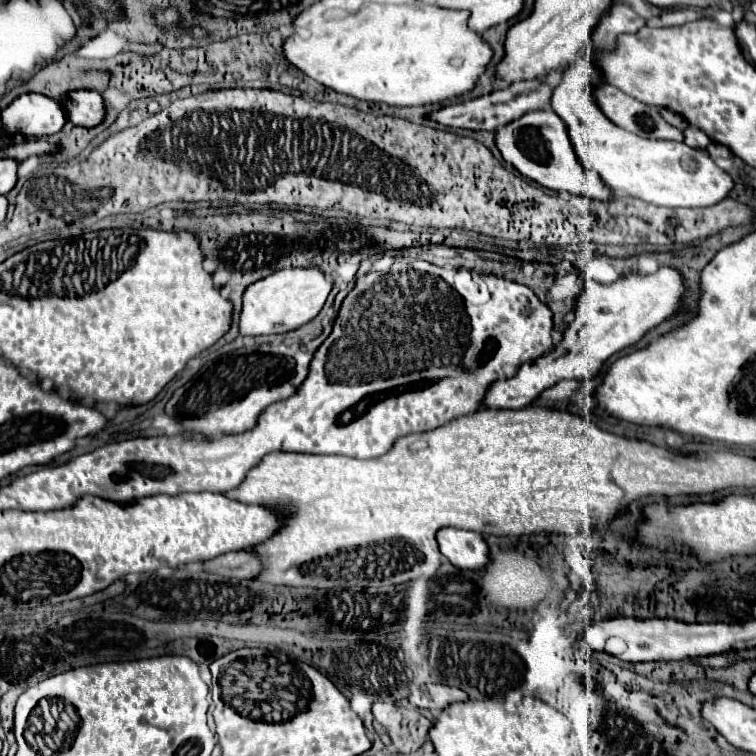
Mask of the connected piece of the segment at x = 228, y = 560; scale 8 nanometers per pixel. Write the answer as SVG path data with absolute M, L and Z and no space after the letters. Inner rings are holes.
M250 550L222 554L214 560L204 562L202 566L206 570L220 574L220 576L226 576L226 578L246 578L246 580L256 578L264 570L264 564L258 558L258 554L254 554Z

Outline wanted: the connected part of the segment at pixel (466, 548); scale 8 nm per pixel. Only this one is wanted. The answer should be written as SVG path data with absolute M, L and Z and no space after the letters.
M442 528L438 544L440 552L460 570L484 570L490 562L490 548L478 532Z

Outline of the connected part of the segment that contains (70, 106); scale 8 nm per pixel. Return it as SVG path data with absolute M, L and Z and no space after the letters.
M76 90L70 92L66 100L62 100L64 110L68 112L68 118L76 126L98 126L106 118L104 100L94 90Z

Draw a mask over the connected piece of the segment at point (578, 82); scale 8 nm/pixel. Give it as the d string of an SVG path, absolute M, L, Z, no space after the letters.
M582 48L578 60L564 70L562 82L552 92L552 108L562 118L564 126L566 126L566 132L570 136L572 148L574 148L580 164L584 166L584 170L596 172L602 178L602 182L610 188L610 192L614 196L632 196L632 198L640 198L640 200L644 200L648 204L656 204L656 206L706 208L706 206L712 206L714 202L720 202L720 200L724 200L728 196L728 192L734 186L732 178L722 168L718 168L704 150L694 150L694 148L686 146L684 142L640 138L640 136L636 136L636 134L632 134L628 130L622 130L622 128L614 126L596 108L594 98L586 90L590 84L598 84L600 80L602 80L602 76L598 74L598 68L592 66L586 50Z

